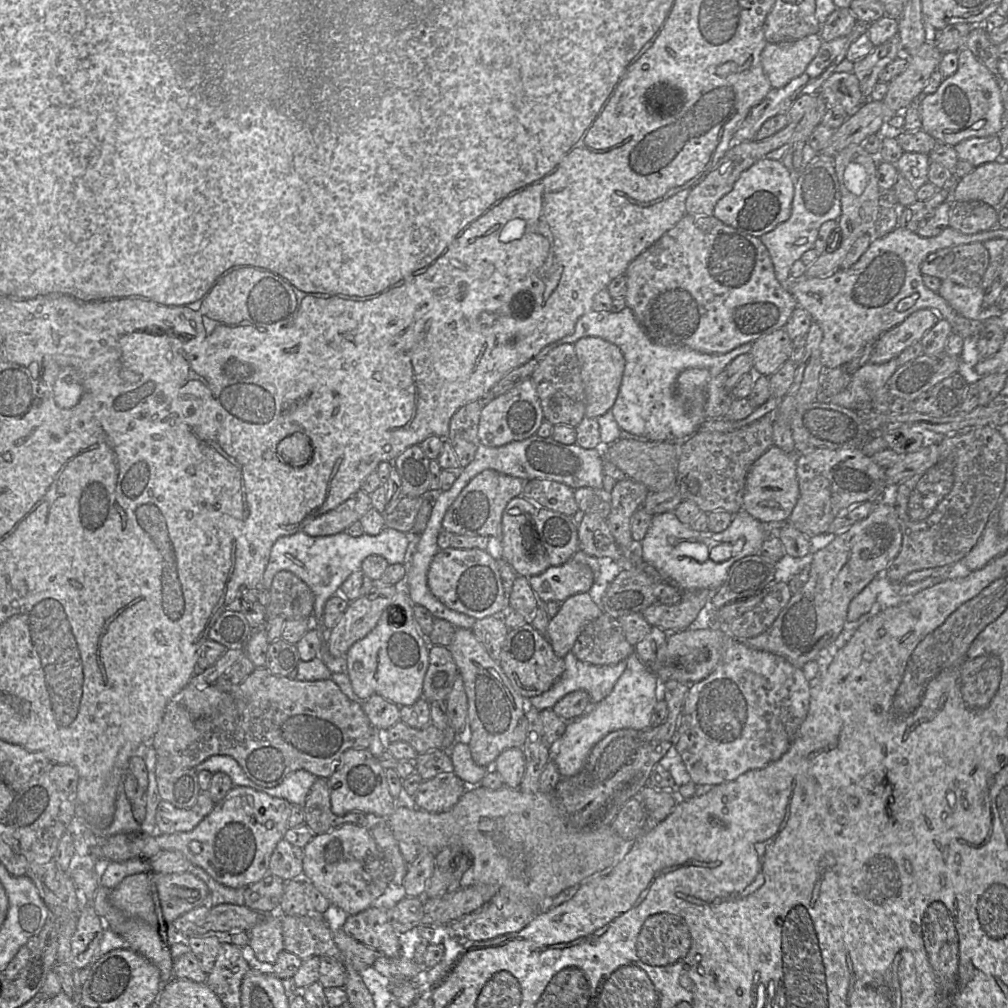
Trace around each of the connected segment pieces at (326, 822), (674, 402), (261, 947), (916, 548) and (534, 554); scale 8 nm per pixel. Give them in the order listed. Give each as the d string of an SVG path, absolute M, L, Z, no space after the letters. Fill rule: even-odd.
M317 778L311 786L303 805L305 822L314 835L324 834L343 824L357 824L369 829L369 818L361 812L350 812L339 816L332 812L330 790L327 780Z
M626 306L622 311L614 313L612 311L590 311L581 316L571 334L545 346L535 357L542 360L552 349L563 344L574 344L583 337L600 337L614 345L622 352L625 359L625 369L622 376L620 389L611 409L614 418L619 425L623 436L638 438L639 440L649 440L658 442L672 442L682 444L687 438L692 436L699 427L707 420L705 415L691 413L681 398L675 392L676 382L679 374L689 368L707 369L712 377L716 377L730 364L737 356L747 354L752 349L753 343L746 343L734 348L724 354L707 354L685 347L663 346L653 342L643 331L634 317L632 310Z
M263 914L261 920L249 930L248 945L260 962L274 964L279 953L284 950L281 914Z
M981 426L937 443L939 459L897 487L894 508L897 513L902 543L898 555L885 570L892 584L900 584L911 572L946 566L961 560L976 545L989 515L995 508L1006 482L1007 444L992 426Z
M523 496L509 501L502 514L502 538L499 542L500 557L506 560L515 573L530 577L559 566L579 550L578 528L573 519L535 504Z

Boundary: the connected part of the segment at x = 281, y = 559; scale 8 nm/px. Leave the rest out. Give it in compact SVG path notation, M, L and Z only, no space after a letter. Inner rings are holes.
M387 526L379 534L363 533L357 537L350 536L344 531L329 536L309 536L303 531L298 531L279 537L275 541L263 573L262 584L266 589L269 589L275 574L282 570L292 572L307 584L315 597L314 610L309 618L313 624L316 624L316 630L322 638L319 658L332 673L347 673L345 655L333 657L325 649L330 631L322 628L325 603L333 594L339 593L341 584L352 572L361 569L361 563L366 557L370 555L382 556L389 565L403 563L409 542L410 533L403 533Z

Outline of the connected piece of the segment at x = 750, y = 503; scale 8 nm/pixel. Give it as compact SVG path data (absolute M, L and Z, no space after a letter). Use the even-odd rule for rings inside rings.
M772 445L750 468L746 477L742 509L770 527L788 521L799 498L797 453L786 453Z

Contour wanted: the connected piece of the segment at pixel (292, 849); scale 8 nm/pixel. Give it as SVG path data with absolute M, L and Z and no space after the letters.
M282 838L271 855L269 874L280 877L284 881L302 878L303 856L303 848Z

